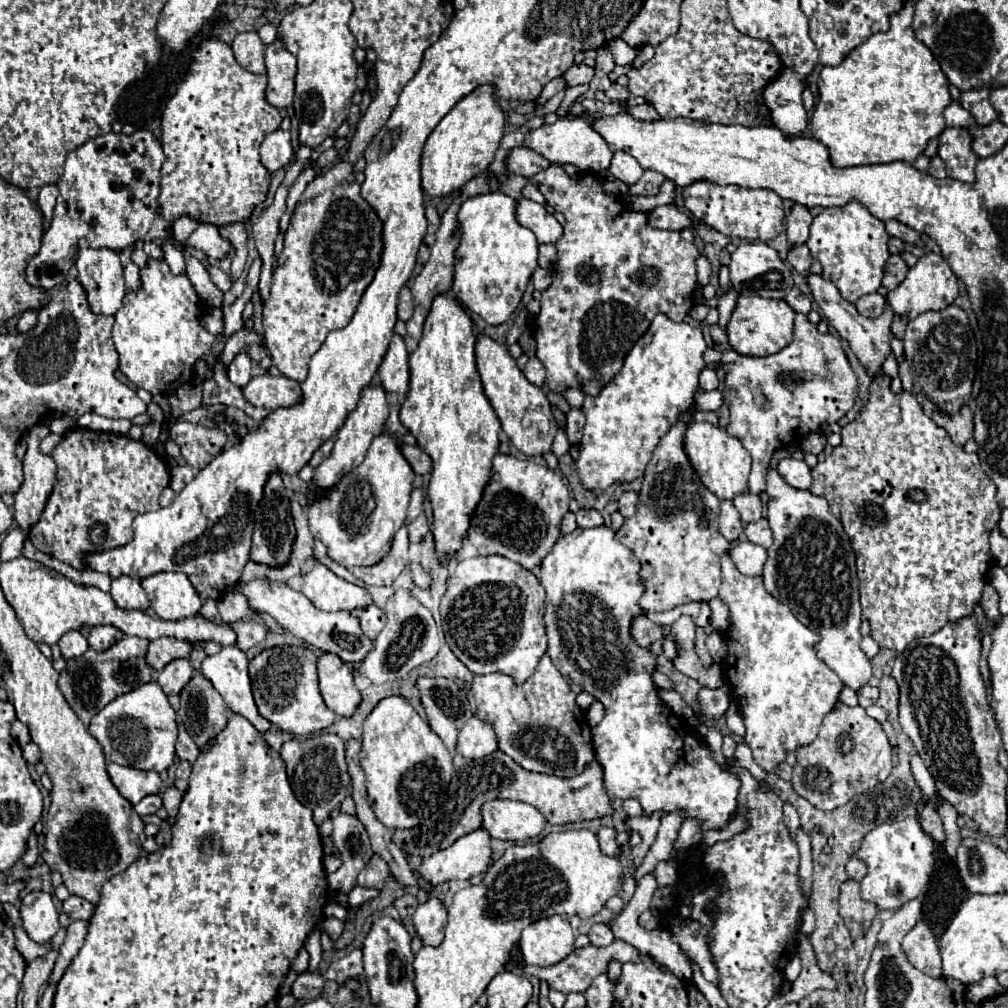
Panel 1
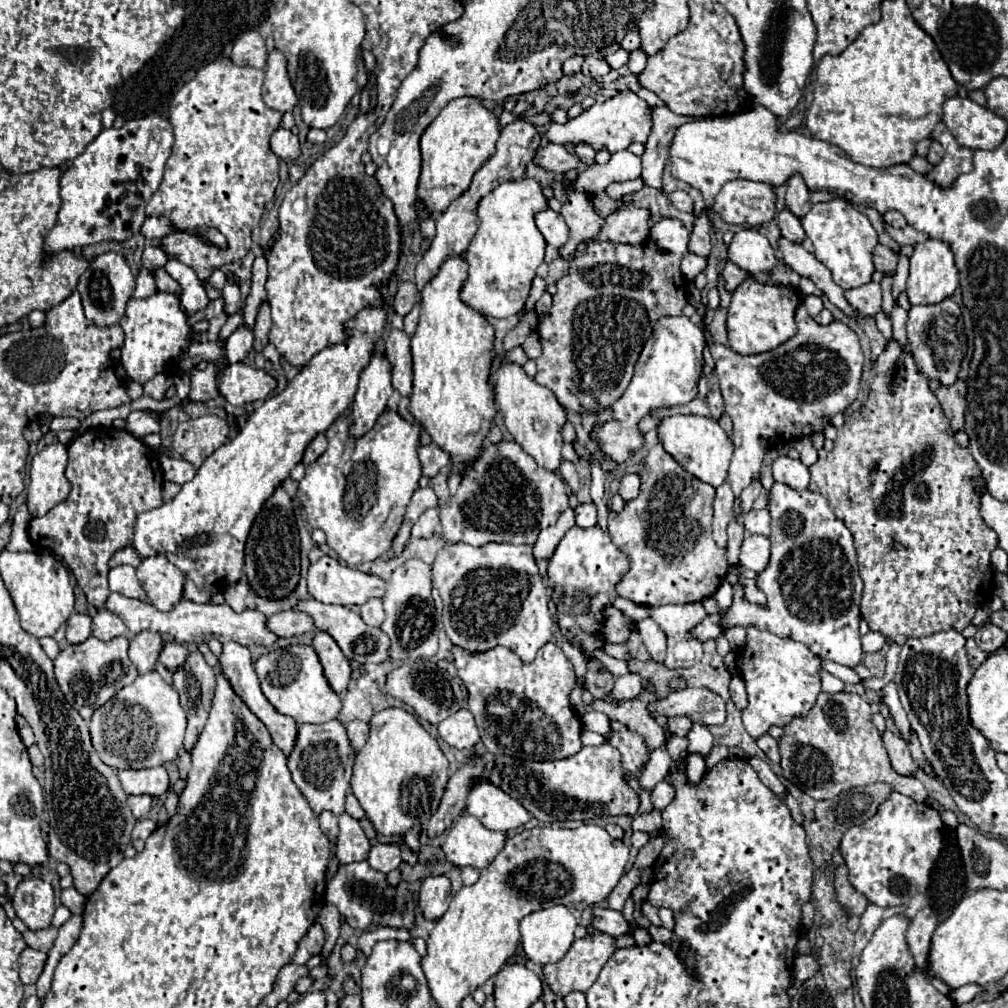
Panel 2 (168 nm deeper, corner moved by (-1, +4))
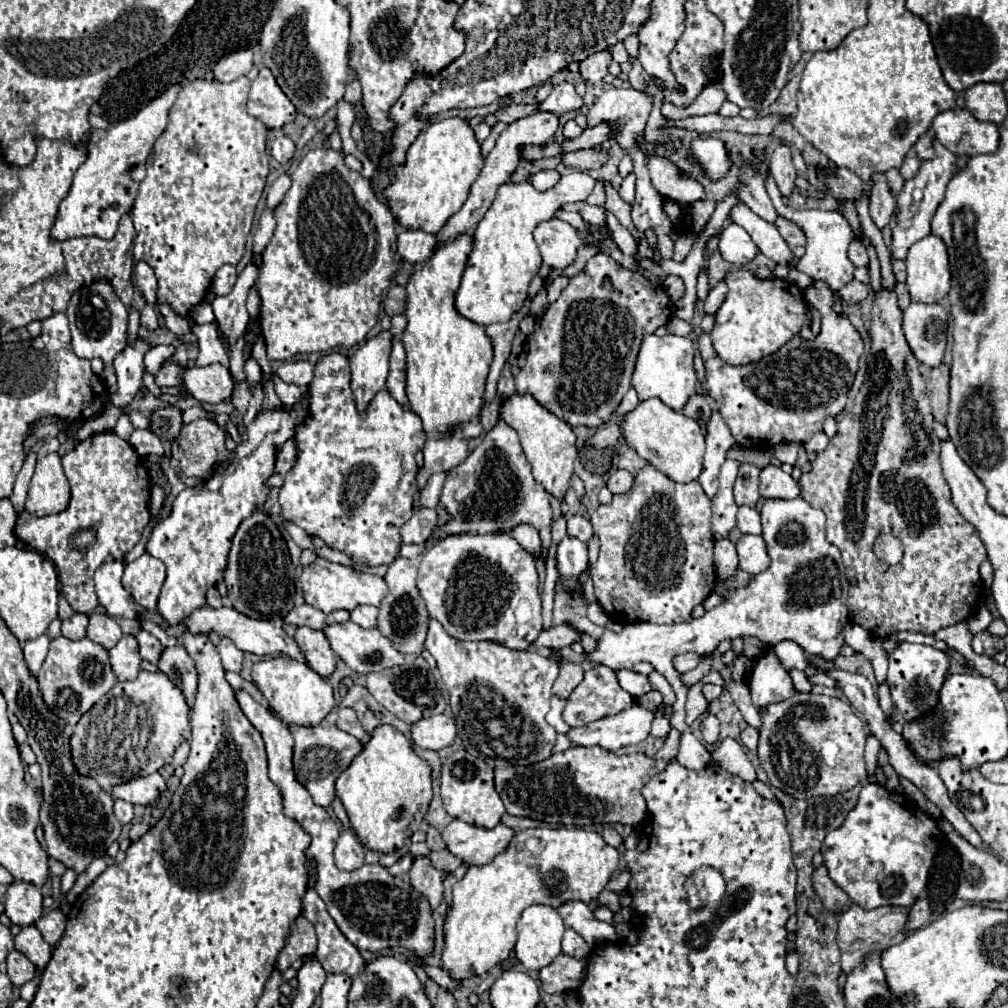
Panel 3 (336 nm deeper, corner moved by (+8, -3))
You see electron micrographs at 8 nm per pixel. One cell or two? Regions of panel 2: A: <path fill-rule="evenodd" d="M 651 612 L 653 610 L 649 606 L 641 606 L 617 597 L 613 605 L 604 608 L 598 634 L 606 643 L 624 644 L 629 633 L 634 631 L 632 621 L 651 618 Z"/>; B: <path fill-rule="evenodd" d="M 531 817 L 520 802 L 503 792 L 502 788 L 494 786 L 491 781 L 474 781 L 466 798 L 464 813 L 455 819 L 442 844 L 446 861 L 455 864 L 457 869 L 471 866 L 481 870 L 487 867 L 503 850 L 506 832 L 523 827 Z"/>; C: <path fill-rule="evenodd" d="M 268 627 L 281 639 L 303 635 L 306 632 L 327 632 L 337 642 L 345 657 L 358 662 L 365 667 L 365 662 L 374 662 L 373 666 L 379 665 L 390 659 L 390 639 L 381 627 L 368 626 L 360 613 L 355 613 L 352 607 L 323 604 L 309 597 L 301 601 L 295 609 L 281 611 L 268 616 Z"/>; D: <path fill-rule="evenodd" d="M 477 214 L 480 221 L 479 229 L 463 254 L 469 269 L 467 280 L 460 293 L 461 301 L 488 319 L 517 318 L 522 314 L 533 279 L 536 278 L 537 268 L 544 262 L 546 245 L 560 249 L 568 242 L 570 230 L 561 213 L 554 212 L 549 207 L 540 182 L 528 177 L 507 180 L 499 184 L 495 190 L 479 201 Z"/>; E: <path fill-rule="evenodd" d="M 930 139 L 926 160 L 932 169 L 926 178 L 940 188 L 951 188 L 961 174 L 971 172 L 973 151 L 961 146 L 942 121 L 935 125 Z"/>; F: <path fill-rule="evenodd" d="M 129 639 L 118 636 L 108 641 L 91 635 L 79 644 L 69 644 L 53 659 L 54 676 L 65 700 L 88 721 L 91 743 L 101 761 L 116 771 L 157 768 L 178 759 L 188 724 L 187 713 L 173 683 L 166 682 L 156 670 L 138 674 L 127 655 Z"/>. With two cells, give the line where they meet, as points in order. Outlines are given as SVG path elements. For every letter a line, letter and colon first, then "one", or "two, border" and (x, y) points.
A: two, border (611, 605), (620, 609), (632, 620)
B: two, border (464, 813), (473, 815), (490, 829), (505, 833)
C: two, border (295, 609), (307, 611), (314, 620), (316, 630)
D: two, border (549, 208), (543, 209), (534, 217), (535, 225), (546, 244)
E: two, border (931, 139), (936, 139), (944, 150), (939, 161), (932, 165)
F: two, border (138, 674), (132, 682), (121, 687), (100, 706), (90, 716), (89, 721)

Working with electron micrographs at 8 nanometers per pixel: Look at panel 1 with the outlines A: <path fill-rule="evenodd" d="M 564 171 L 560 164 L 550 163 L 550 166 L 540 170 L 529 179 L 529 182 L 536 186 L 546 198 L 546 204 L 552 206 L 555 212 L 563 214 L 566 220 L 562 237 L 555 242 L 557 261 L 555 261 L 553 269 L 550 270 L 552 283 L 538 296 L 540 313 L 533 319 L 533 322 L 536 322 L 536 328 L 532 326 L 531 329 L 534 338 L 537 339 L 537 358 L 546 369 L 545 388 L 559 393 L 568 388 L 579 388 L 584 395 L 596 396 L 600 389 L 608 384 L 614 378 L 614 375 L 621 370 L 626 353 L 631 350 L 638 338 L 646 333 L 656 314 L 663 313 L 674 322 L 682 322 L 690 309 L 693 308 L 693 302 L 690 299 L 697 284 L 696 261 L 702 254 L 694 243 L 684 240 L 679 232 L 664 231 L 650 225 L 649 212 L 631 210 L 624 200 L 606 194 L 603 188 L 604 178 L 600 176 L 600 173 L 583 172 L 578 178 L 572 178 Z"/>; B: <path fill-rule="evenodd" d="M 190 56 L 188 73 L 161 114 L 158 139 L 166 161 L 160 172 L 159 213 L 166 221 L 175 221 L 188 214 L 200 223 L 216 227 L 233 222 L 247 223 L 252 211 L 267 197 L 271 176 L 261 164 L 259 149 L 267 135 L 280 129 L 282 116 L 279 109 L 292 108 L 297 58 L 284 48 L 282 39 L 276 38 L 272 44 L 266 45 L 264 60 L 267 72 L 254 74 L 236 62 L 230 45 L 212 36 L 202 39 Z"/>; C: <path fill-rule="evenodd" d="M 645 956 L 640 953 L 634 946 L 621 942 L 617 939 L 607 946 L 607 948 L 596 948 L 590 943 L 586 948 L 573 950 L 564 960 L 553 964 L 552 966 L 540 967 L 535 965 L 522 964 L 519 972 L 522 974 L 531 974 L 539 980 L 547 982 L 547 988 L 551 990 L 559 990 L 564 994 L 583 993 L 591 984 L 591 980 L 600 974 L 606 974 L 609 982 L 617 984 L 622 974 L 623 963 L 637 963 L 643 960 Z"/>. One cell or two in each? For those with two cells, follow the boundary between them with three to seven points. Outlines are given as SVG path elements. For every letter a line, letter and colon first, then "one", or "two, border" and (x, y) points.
A: one
B: two, border (265, 73), (267, 79), (265, 99), (278, 109)
C: two, border (623, 962), (613, 958), (607, 963), (603, 972)

